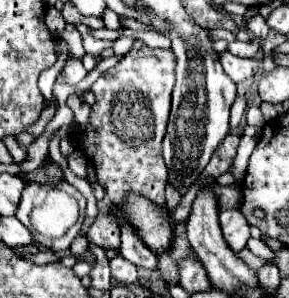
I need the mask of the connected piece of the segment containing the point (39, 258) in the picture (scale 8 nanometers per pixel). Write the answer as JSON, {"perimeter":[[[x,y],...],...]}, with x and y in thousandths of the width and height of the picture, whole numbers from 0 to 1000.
{"perimeter":[[[131,842],[131,849],[118,849],[118,856],[76,856],[76,869],[104,876],[104,883],[125,883],[125,889],[159,889],[159,883],[194,883],[194,876],[201,876],[201,856]]]}

